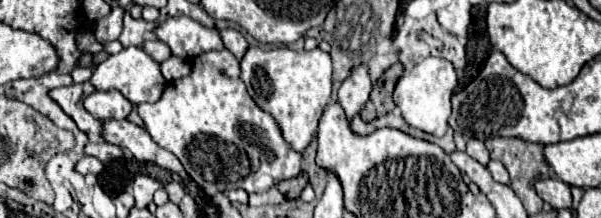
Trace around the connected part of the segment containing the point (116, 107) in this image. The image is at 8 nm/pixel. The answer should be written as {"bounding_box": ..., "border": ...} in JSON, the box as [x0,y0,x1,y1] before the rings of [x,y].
{"bounding_box":[83,90,131,120],"border":[[[95,90],[83,100],[83,106],[99,120],[113,120],[113,118],[121,120],[127,118],[127,114],[131,112],[131,102],[117,90],[107,90],[107,92]]]}

